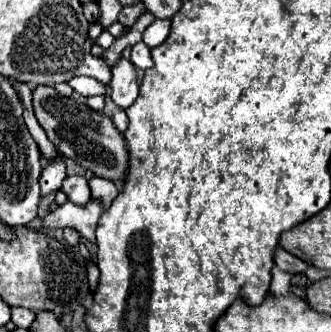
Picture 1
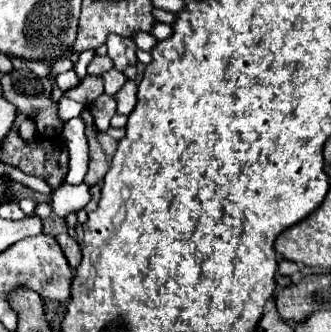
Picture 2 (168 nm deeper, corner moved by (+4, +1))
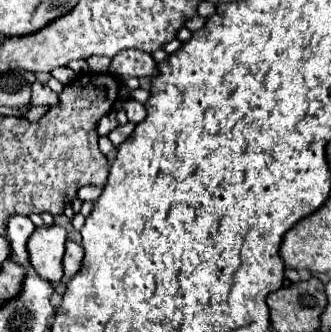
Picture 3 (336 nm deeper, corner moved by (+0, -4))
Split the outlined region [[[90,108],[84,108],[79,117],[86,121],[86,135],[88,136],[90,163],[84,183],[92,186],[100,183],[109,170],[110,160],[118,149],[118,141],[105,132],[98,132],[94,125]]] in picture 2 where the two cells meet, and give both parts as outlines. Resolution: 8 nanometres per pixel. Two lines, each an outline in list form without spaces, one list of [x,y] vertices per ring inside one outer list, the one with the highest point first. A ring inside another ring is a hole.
[[[84,108],[79,117],[82,117],[86,121],[86,135],[88,136],[89,153],[90,153],[90,163],[88,174],[84,178],[84,183],[92,186],[94,184],[100,183],[106,176],[109,170],[110,161],[107,159],[100,143],[95,134],[95,125],[93,116],[90,112],[90,108]]]
[[[94,129],[96,137],[98,139],[98,143],[100,143],[102,150],[104,151],[105,155],[107,155],[107,159],[110,161],[113,155],[115,155],[118,149],[118,141],[114,140],[105,132],[98,132],[97,129]]]

